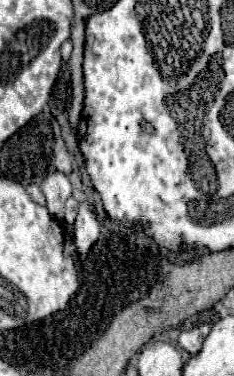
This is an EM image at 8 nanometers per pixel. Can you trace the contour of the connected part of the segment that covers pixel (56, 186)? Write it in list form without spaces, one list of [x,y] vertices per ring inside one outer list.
[[[55,171],[53,175],[49,175],[49,177],[41,183],[41,191],[43,191],[45,199],[47,199],[47,209],[49,209],[49,213],[51,213],[57,221],[63,221],[65,201],[71,197],[69,177],[63,175],[61,171]]]

